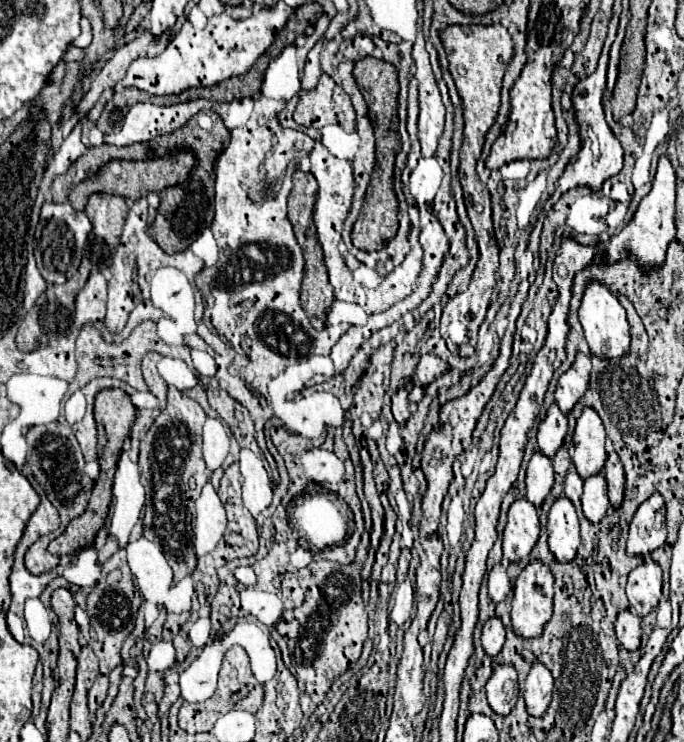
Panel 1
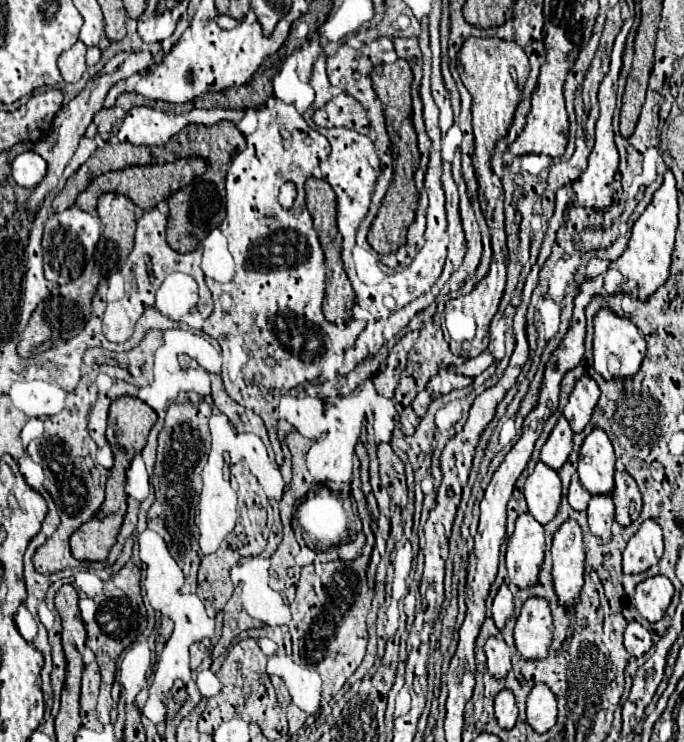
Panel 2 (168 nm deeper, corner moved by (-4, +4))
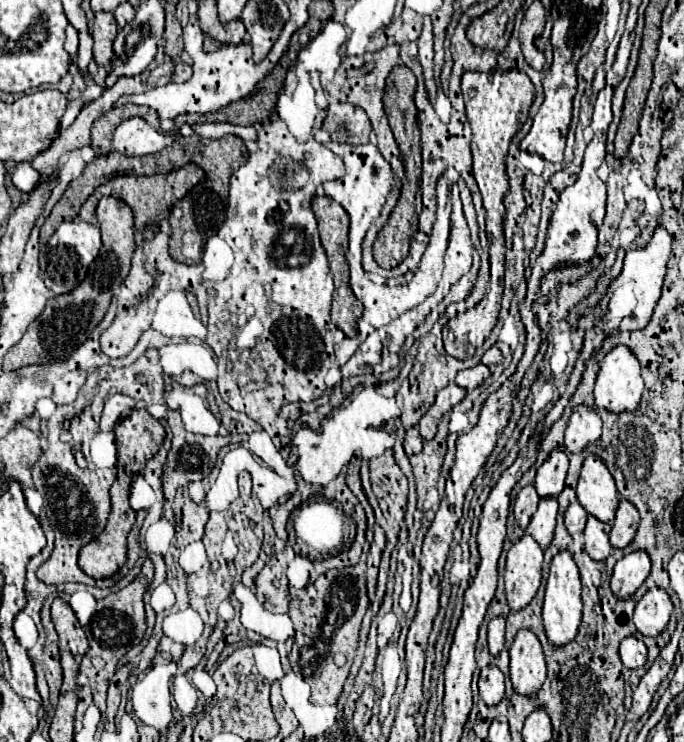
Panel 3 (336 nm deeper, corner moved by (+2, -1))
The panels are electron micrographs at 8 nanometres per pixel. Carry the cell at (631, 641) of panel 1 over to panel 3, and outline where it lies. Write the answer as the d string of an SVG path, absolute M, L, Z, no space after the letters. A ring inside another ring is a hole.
M628 636L620 644L620 658L626 668L642 668L646 662L646 644L636 636Z

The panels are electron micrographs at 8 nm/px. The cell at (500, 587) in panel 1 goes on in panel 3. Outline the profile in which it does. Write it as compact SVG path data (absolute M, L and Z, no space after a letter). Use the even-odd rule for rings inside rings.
M494 616L488 622L488 648L492 656L496 656L504 648L504 624L506 624L504 616Z

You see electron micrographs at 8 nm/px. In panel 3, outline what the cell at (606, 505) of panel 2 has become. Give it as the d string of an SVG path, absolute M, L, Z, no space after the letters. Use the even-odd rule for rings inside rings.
M588 516L586 528L584 528L584 548L594 560L606 560L612 552L612 544L608 540L610 524L600 522L594 516Z

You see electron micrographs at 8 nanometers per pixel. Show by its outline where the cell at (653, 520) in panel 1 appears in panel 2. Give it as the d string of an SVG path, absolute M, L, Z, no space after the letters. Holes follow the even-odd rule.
M646 521L624 549L624 573L642 573L654 567L664 551L662 529L656 521Z

